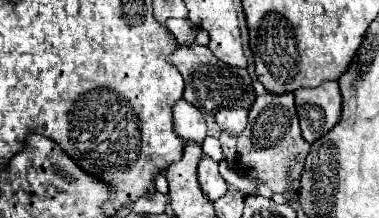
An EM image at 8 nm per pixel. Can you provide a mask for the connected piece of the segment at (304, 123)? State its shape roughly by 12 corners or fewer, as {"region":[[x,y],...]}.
{"region":[[338,82],[294,92],[308,144],[330,132],[342,114]]}

